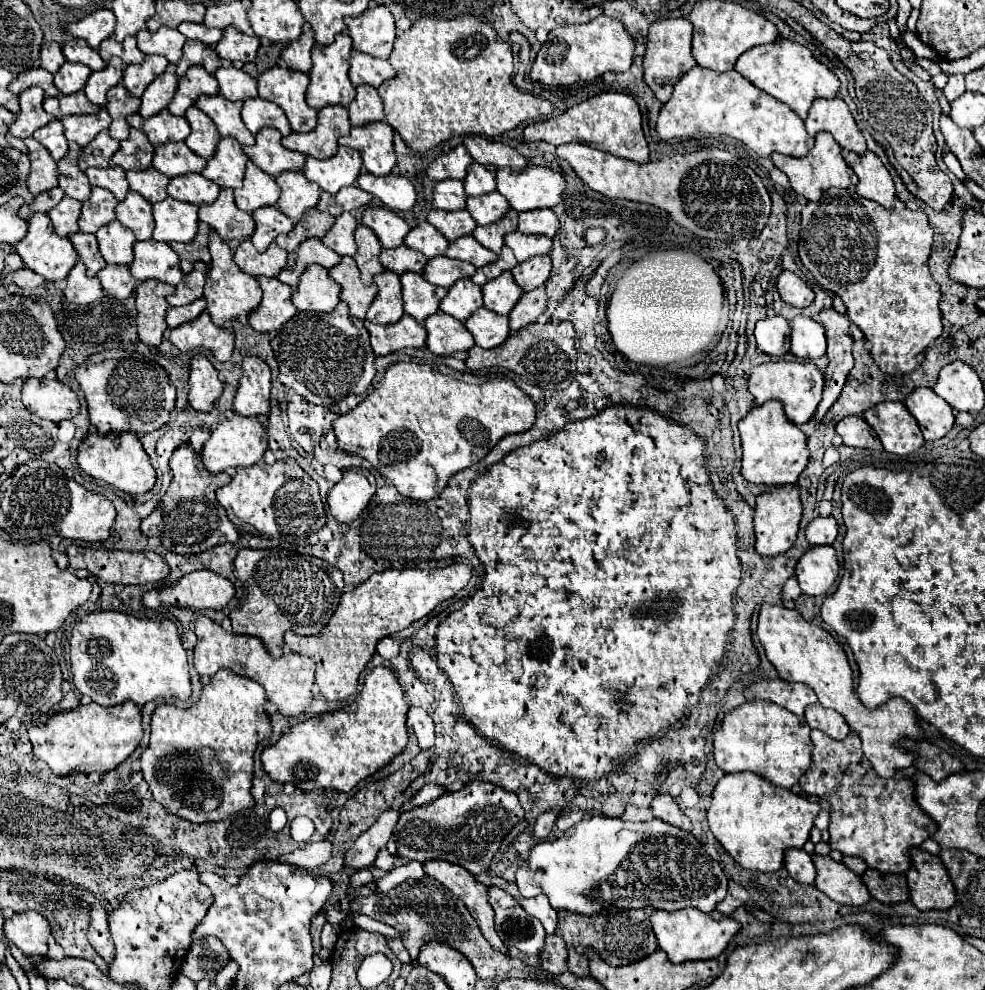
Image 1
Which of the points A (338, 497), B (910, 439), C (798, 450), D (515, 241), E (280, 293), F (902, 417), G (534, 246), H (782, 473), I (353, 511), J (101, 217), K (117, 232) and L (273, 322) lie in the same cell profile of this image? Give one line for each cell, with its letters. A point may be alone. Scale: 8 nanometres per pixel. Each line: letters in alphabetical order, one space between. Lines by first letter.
A I
B F
C H
D G
E L
J
K

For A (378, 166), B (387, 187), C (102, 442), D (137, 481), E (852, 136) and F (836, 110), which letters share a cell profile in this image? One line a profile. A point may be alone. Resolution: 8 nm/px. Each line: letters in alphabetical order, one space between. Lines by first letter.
A
B
C D
E F

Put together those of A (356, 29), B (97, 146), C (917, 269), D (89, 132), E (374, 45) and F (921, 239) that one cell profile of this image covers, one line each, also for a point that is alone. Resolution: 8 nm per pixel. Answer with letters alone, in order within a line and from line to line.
A E
B
C F
D

